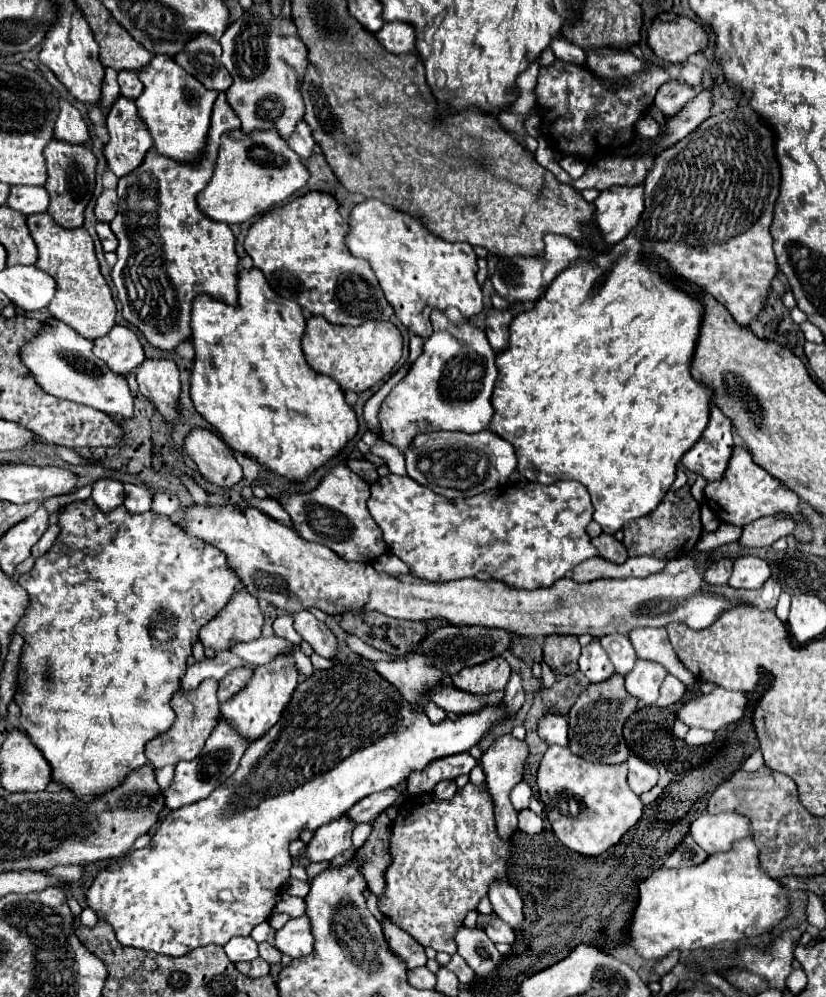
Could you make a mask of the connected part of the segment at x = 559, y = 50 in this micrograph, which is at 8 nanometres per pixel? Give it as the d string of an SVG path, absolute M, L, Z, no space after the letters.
M563 35L553 37L551 49L553 49L553 53L555 53L557 59L569 61L569 63L585 63L585 53L583 53L583 49L577 47L575 43L571 43L569 39L565 39Z

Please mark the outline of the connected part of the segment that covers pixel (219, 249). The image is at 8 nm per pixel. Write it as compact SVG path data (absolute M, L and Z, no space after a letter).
M219 93L213 113L211 113L211 127L207 133L207 145L201 153L201 157L193 163L177 163L155 149L147 151L145 161L141 167L131 171L129 175L119 179L119 211L115 219L109 223L113 233L119 239L117 247L117 263L111 269L111 279L117 287L117 297L123 305L123 317L135 325L145 339L163 349L173 351L181 341L187 341L191 337L191 301L207 293L209 297L223 301L223 303L237 303L237 253L235 253L235 237L225 223L217 223L213 219L207 219L207 215L201 213L197 205L199 191L209 183L215 161L217 161L217 149L219 149L219 137L227 131L241 129L241 123L233 109L229 107L225 93Z

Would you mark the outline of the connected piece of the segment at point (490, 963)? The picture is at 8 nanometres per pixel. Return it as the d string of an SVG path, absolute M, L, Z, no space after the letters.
M461 927L455 935L455 941L459 945L457 953L467 961L467 965L477 973L477 977L495 975L503 961L503 955L483 931Z

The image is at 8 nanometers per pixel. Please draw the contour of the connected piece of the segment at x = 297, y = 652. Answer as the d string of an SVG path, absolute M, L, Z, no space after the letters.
M295 645L295 649L293 649L293 653L291 653L291 659L297 663L297 669L299 669L299 673L301 673L303 677L309 677L309 675L313 673L313 667L311 667L309 657L305 657L297 645Z

